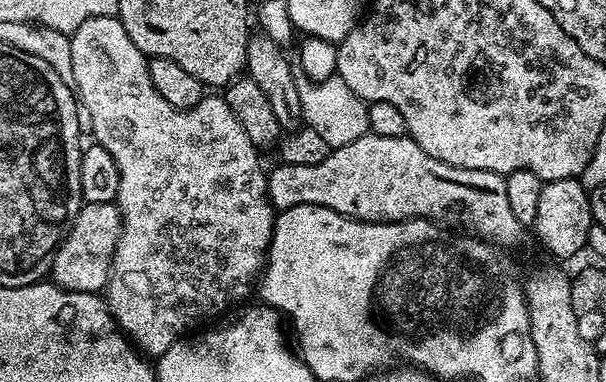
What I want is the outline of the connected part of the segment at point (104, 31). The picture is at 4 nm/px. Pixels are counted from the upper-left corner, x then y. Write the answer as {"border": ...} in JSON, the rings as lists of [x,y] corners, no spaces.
{"border":[[[97,16],[85,20],[85,24],[81,24],[81,28],[77,28],[75,33],[70,35],[70,40],[73,52],[74,89],[77,91],[78,101],[85,111],[86,121],[87,118],[91,121],[91,130],[95,133],[94,141],[103,146],[105,152],[109,152],[109,156],[113,156],[119,173],[117,205],[119,214],[123,217],[123,231],[111,261],[111,273],[107,276],[105,301],[107,307],[111,309],[111,315],[115,317],[115,323],[128,339],[144,355],[158,356],[164,354],[180,338],[188,337],[196,328],[207,324],[202,322],[226,315],[228,313],[226,310],[234,302],[242,303],[244,301],[242,298],[250,290],[252,293],[253,287],[258,283],[267,265],[267,249],[271,246],[271,233],[275,227],[277,213],[267,195],[268,171],[263,170],[263,162],[259,159],[260,147],[255,146],[253,140],[249,140],[245,128],[241,128],[237,116],[233,116],[233,111],[229,109],[229,104],[225,104],[222,96],[215,96],[215,98],[204,96],[193,108],[178,110],[173,108],[173,104],[169,104],[169,100],[165,100],[165,96],[161,96],[161,92],[157,92],[157,88],[153,88],[153,80],[149,80],[148,59],[139,51],[137,44],[129,40],[129,32],[125,32],[118,17]]]}

